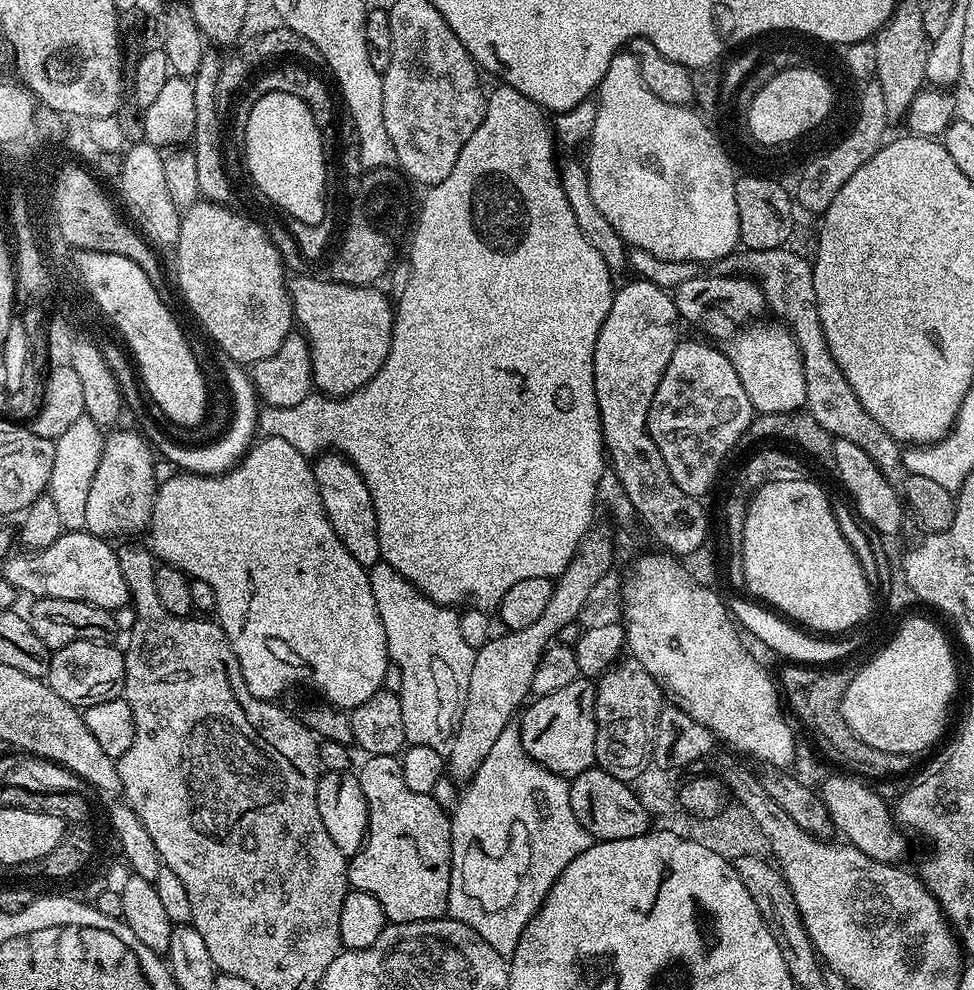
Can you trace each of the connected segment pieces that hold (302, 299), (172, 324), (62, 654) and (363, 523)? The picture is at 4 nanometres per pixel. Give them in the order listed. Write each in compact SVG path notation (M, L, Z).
M312 276L289 279L288 292L292 296L292 314L299 331L308 338L308 349L312 351L312 383L323 395L349 396L382 370L392 345L394 304L388 301L376 286L354 286L337 284L331 279L315 280Z
M87 252L86 255L80 256L80 265L75 271L78 273L79 283L88 287L88 292L92 295L91 303L99 311L101 308L116 323L117 330L124 335L123 343L138 369L142 388L148 391L147 399L162 408L162 414L169 425L177 424L180 430L199 428L208 414L206 382L203 381L202 370L190 352L186 332L180 329L179 322L172 317L172 312L164 305L163 298L156 293L159 292L157 285L152 283L137 264L130 262L130 258L109 252Z
M99 640L98 642L70 642L66 646L55 649L55 651L53 651L48 657L48 675L46 677L46 681L50 690L54 690L55 694L58 694L59 697L64 698L66 702L72 704L73 707L79 710L89 708L90 706L98 706L98 702L110 702L111 700L121 699L124 694L124 679L126 678L126 666L124 665L123 651L121 651L119 647L116 649L114 645L115 643Z
M329 450L321 453L313 461L315 484L319 497L322 498L327 520L338 534L339 540L350 551L354 560L364 568L371 568L381 561L381 543L378 542L377 514L374 512L373 500L369 488L355 466L340 453Z

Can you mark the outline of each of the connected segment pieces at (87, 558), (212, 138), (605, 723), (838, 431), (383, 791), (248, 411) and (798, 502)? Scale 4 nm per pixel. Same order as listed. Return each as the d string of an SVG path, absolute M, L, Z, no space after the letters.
M66 530L50 546L19 551L3 557L2 575L21 593L29 592L32 598L41 600L62 598L86 602L109 610L119 610L129 603L128 583L122 578L116 549L103 536L87 530Z
M205 50L202 62L198 66L195 76L191 77L194 92L194 130L190 139L194 149L193 156L195 169L198 174L197 190L205 200L214 204L227 205L232 196L232 184L224 173L224 132L220 129L220 116L222 109L218 106L218 82L222 71L220 56L216 50Z
M624 658L608 668L595 683L595 758L597 767L620 781L633 783L653 759L657 718L664 695L637 660Z
M787 247L775 248L774 250L758 250L758 251L746 250L746 251L743 251L741 254L743 255L739 258L738 262L736 260L738 257L736 257L735 255L725 256L720 261L717 261L714 266L715 273L717 275L735 275L740 269L745 275L754 277L758 281L760 288L763 290L765 307L770 312L772 310L777 315L775 317L777 319L780 319L787 326L788 330L791 332L792 336L795 338L796 345L799 346L800 353L802 354L803 376L806 378L805 409L812 416L814 416L816 421L821 424L822 428L824 428L824 430L830 433L835 439L846 440L848 442L854 443L856 446L860 446L862 450L866 451L866 454L870 455L870 460L874 462L876 466L878 466L878 470L881 470L882 476L886 478L886 480L890 482L890 484L894 486L897 490L903 489L904 481L907 480L908 475L904 468L904 464L901 462L901 454L903 452L903 449L901 448L899 441L896 441L892 435L887 434L885 431L883 431L881 426L878 424L878 422L875 422L874 418L871 418L869 416L868 412L866 412L865 408L858 401L857 395L854 394L853 387L850 386L850 384L846 380L844 371L842 371L841 367L838 366L838 364L835 362L835 360L833 359L833 356L830 354L830 350L826 346L826 338L825 338L825 335L822 334L821 319L818 316L817 294L814 291L814 278L813 278L813 270L812 270L811 261L808 258L806 259L802 258L800 255L790 251L790 248L787 248Z
M368 756L365 764L358 768L362 794L366 798L368 807L368 834L364 838L364 847L353 854L348 861L348 882L355 891L365 892L382 905L385 921L394 924L409 924L410 922L426 922L427 920L439 920L448 911L448 891L450 890L450 870L452 869L452 822L449 813L444 813L444 808L432 794L417 794L406 786L406 778L402 778L402 766L396 756Z
M221 355L219 357L221 370L225 374L225 382L228 383L228 390L231 396L232 416L228 423L228 428L216 440L208 444L190 445L181 442L179 439L171 440L168 436L160 436L154 440L154 448L157 453L160 452L172 464L177 464L177 469L183 470L188 474L197 476L219 476L229 472L234 465L240 463L245 452L252 447L254 437L258 432L258 421L260 418L261 405L258 403L256 388L252 384L252 377L246 371L245 365L239 364L234 358Z
M811 478L773 480L756 489L744 523L744 541L739 553L744 559L744 583L757 601L771 606L789 621L816 634L844 634L855 624L863 625L872 612L874 597L866 582L866 574L850 550L850 542L842 538L832 513L833 501Z

